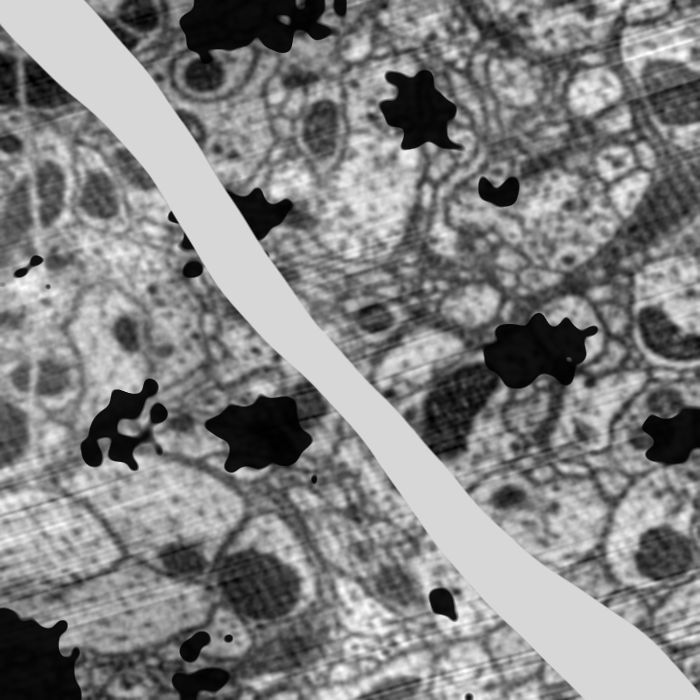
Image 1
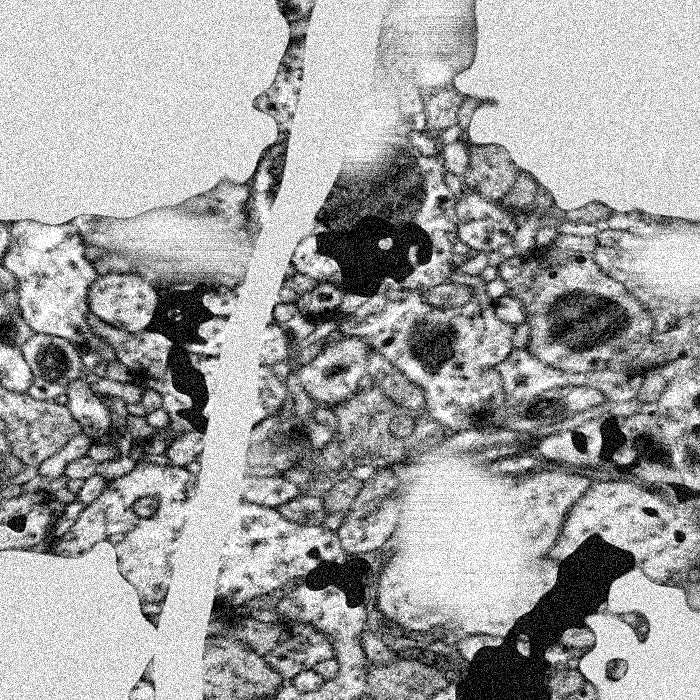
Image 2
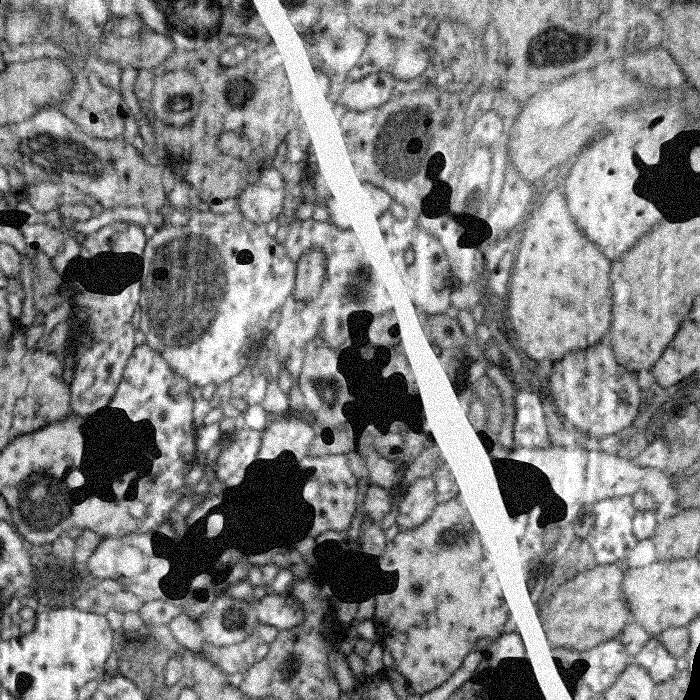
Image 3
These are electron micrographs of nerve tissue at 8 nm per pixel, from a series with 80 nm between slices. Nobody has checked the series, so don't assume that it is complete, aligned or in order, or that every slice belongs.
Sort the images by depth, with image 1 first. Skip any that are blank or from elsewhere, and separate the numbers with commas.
1, 3, 2

